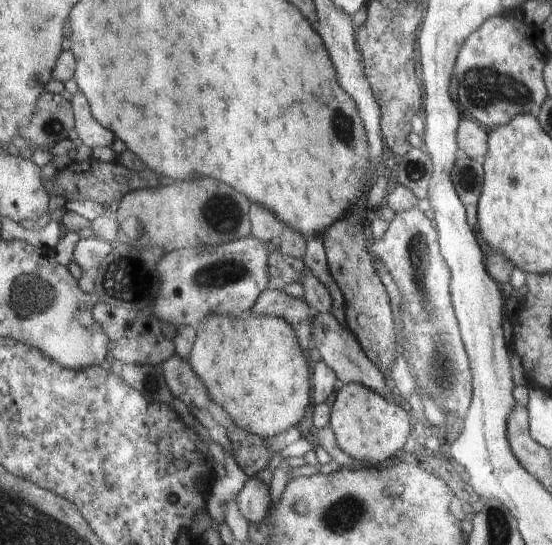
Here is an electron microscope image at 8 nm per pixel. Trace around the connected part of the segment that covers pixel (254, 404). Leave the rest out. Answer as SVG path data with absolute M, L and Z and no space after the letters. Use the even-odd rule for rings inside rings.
M211 314L195 328L196 338L188 361L206 387L209 383L207 389L213 401L229 413L237 427L269 438L305 419L311 401L309 367L299 349L299 339L287 321L262 315L233 319Z

